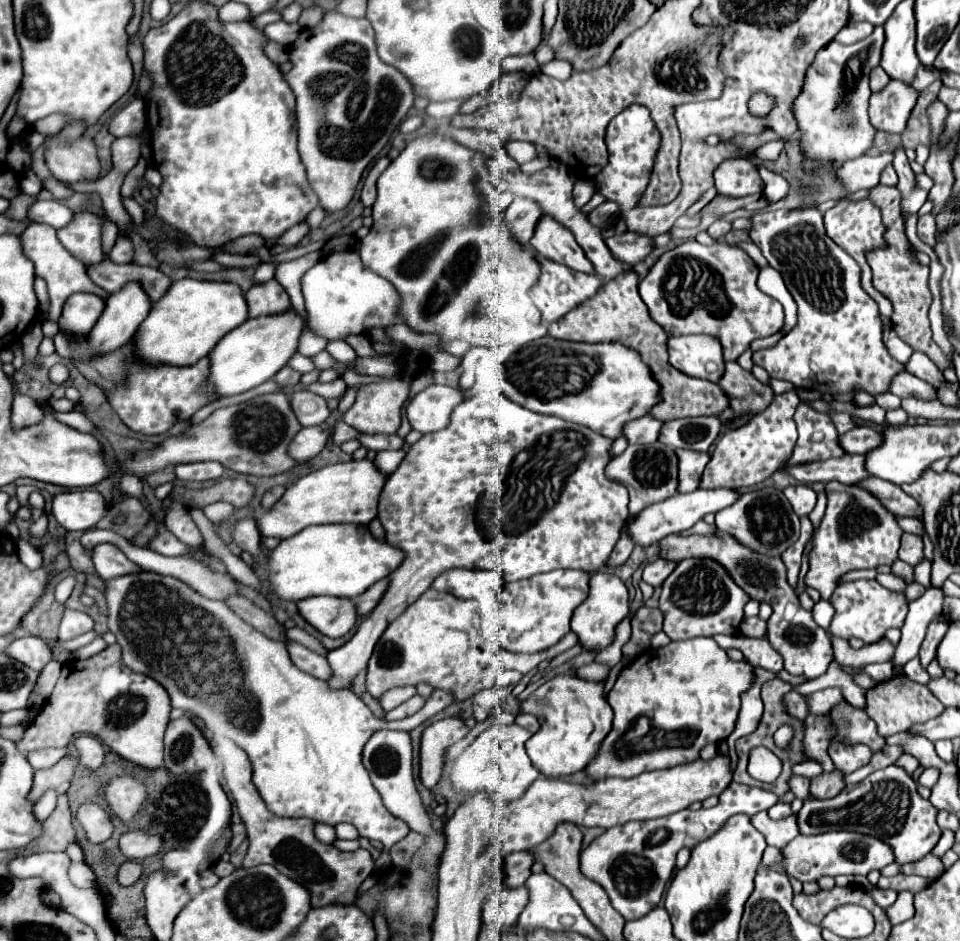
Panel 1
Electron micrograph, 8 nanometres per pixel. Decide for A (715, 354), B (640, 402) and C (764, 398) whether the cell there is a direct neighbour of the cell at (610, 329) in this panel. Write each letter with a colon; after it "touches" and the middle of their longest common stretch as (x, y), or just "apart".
A: touches (681, 370)
B: touches (623, 346)
C: touches (724, 393)

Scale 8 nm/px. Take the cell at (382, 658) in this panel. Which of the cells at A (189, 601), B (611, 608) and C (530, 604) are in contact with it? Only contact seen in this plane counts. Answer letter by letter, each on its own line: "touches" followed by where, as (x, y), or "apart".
A: touches (446, 691)
B: touches (575, 634)
C: touches (501, 644)

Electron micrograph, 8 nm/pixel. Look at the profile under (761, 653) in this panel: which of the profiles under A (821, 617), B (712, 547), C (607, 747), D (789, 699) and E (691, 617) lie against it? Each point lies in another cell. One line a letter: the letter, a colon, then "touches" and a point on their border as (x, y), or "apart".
A: apart
B: touches (776, 651)
C: touches (718, 644)
D: apart
E: touches (724, 634)

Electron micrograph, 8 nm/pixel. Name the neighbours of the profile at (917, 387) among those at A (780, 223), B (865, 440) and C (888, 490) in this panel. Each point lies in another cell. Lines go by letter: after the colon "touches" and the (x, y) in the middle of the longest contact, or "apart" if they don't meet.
A: touches (893, 378)
B: apart
C: apart

